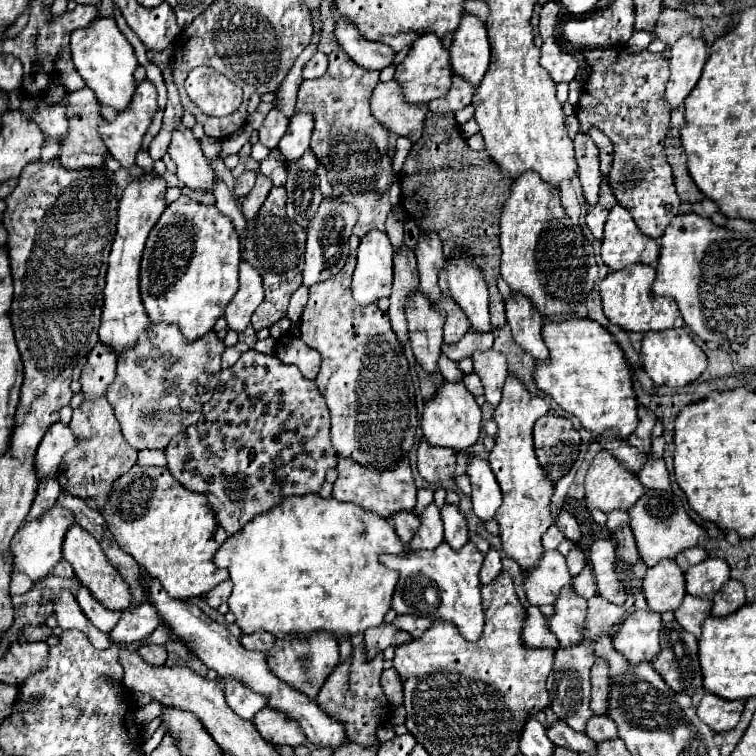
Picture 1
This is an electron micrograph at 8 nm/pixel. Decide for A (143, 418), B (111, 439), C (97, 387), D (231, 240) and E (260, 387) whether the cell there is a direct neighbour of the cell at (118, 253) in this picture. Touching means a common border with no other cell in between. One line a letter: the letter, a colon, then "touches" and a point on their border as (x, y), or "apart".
A: touches (136, 340)
B: apart
C: touches (110, 347)
D: touches (140, 264)
E: apart

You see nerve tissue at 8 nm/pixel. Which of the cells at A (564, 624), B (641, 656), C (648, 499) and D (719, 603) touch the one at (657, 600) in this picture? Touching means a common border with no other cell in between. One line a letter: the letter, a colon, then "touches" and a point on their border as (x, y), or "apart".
A: apart
B: touches (654, 611)
C: touches (662, 560)
D: apart

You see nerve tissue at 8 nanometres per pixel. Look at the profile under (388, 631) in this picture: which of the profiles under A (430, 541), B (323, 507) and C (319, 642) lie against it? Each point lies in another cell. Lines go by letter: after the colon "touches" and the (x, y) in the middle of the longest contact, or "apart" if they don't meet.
A: apart
B: touches (374, 626)
C: apart

